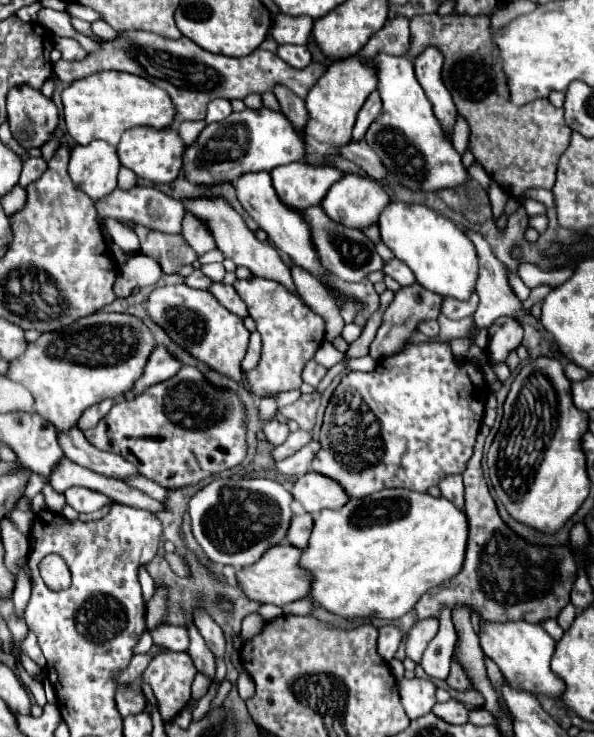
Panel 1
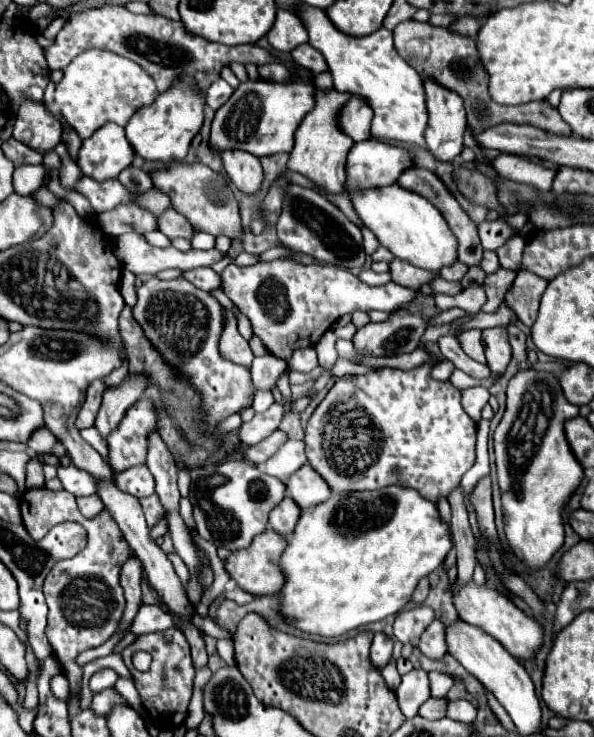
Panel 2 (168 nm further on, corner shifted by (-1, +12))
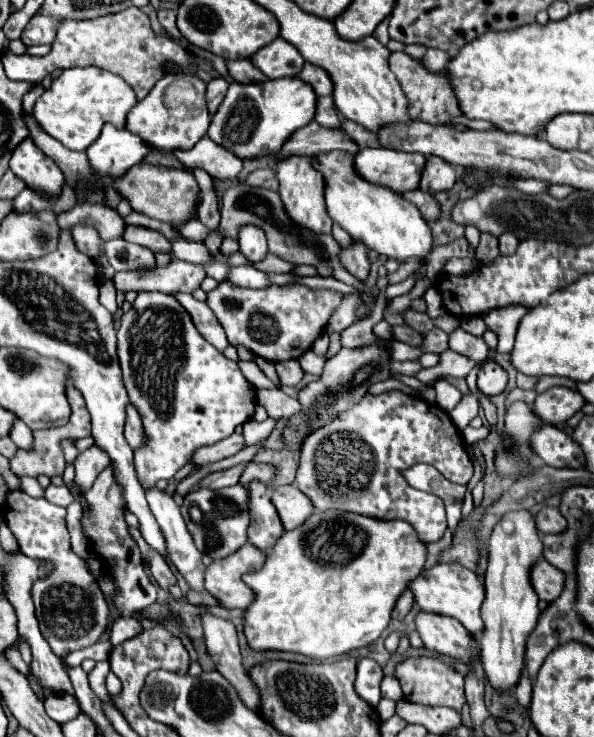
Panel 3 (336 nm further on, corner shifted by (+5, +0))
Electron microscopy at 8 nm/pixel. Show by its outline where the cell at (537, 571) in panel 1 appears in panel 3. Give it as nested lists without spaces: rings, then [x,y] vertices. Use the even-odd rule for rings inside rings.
[[[405,590],[405,592],[397,598],[397,602],[395,602],[395,608],[393,608],[393,618],[403,620],[403,618],[409,614],[411,606],[413,606],[413,594],[411,594],[409,590]]]

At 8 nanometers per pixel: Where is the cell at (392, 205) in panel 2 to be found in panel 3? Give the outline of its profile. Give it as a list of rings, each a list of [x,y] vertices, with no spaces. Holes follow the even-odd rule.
[[[321,152],[313,154],[311,160],[313,168],[319,170],[325,180],[325,204],[329,216],[343,230],[347,230],[351,238],[361,240],[367,244],[367,248],[377,250],[379,254],[385,254],[399,262],[407,262],[411,256],[419,256],[421,260],[425,260],[433,246],[431,230],[417,208],[409,204],[409,200],[405,200],[391,188],[363,180],[355,170],[355,156],[349,152]]]

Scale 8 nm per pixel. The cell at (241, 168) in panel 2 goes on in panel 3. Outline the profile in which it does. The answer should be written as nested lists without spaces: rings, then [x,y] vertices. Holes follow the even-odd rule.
[[[203,136],[191,150],[175,150],[175,158],[187,172],[203,168],[211,178],[235,180],[243,168],[243,162],[221,144],[215,144],[209,136]]]

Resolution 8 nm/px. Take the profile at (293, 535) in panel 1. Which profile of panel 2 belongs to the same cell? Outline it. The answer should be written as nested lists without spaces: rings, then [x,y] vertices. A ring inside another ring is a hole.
[[[285,496],[283,498],[283,504],[279,504],[279,508],[275,508],[271,512],[271,520],[269,520],[269,526],[285,536],[285,538],[291,538],[293,536],[293,530],[297,526],[297,520],[301,516],[301,508],[295,504],[295,500],[291,500],[291,496]]]

